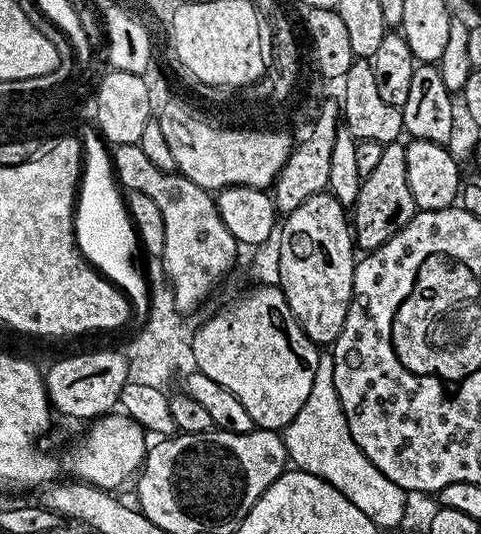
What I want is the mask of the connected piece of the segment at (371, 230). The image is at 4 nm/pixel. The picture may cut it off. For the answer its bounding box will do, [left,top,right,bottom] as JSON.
[353,141,417,252]

